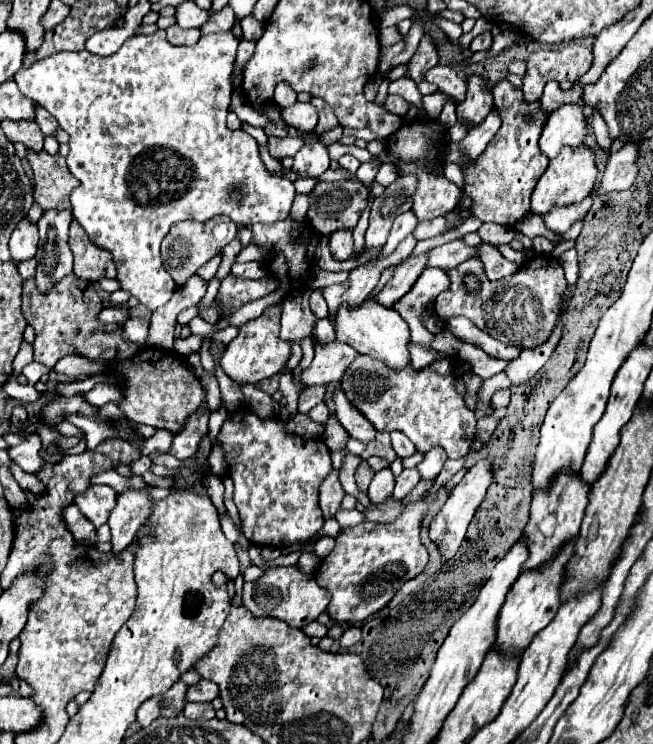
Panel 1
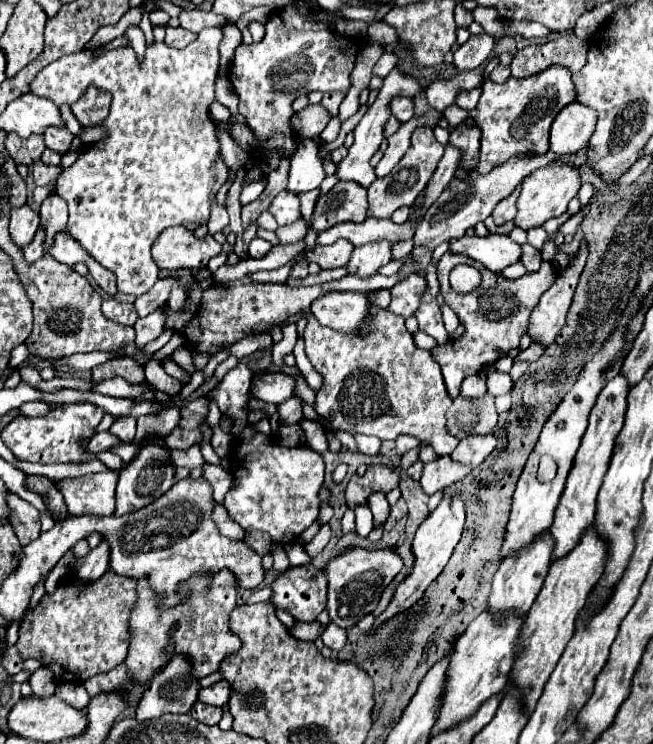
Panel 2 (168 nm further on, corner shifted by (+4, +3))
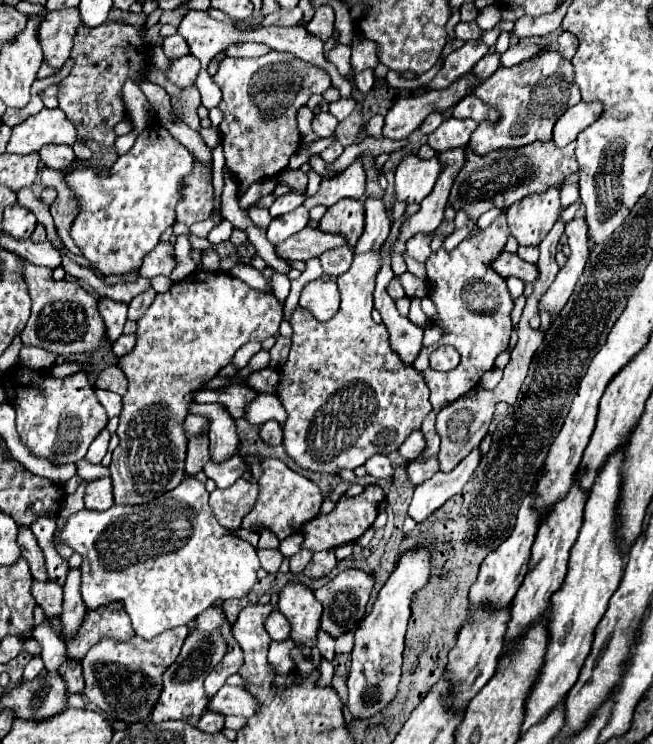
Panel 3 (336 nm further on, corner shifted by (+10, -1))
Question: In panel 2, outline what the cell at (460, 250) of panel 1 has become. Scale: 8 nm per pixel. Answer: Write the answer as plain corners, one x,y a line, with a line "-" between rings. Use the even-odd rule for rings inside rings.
488,234
484,238
480,236
454,238
450,240
450,252
464,254
476,262
482,262
492,272
500,272
502,268
518,262
522,256
520,246
512,242
508,236
500,234

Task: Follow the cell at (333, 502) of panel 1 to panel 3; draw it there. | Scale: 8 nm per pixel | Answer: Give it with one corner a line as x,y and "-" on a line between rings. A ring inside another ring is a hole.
258,394
250,404
246,404
244,418
254,426
260,426
268,420
276,420
282,425
286,421
287,414
282,410
282,404
280,404
278,396

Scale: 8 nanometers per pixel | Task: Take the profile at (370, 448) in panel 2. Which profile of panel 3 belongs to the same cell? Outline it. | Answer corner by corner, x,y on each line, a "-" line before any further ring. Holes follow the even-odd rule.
372,456
368,460
368,464
364,464
364,466
366,466
368,474
374,476
374,478
390,478
392,480
392,476
394,476
392,464
386,456

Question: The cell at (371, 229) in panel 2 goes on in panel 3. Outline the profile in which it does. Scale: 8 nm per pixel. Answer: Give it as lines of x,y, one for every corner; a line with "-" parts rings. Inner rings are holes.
306,226
300,234
290,236
288,240
276,246
276,256
282,260
310,260
320,256
330,248
338,248
336,244
344,244
340,234
324,234
322,230
314,230

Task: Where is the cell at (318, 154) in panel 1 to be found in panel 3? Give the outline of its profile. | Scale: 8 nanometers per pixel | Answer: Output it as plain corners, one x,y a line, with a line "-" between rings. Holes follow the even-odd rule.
294,192
282,194
282,196
278,196
276,202
270,206
270,216
272,216
272,218
278,218
278,216
282,216
282,214
286,214
286,212
292,212
292,210
298,208
302,202
304,202
304,194
294,194

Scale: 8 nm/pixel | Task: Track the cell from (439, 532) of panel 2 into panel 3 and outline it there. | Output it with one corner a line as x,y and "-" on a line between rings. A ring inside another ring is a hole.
416,548
406,552
392,576
380,590
372,612
360,622
356,630
356,644
352,650
352,666
348,676
348,710
352,718
372,718
380,714
396,696
402,674
404,634
410,618
410,602
418,588
430,578
430,548

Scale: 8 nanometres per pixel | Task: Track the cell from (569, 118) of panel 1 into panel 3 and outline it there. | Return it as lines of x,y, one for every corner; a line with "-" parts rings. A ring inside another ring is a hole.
578,102
576,106
568,108
554,126
554,144
566,146
576,140
576,136
596,122
604,112
602,102

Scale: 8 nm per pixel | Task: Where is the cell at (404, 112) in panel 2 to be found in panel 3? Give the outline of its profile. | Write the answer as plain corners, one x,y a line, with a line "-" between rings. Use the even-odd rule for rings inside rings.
466,72
444,90
428,90
410,98
400,98
386,114
386,124
382,136
388,140
402,140
408,138
430,112
444,112
458,104
464,96
472,94
478,86
478,80
472,72

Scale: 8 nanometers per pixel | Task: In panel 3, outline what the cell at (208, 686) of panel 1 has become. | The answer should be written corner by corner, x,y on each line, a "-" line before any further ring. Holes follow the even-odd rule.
224,686
214,698
210,698
208,710
224,716
234,714
234,716
250,718
260,710
260,706
244,686

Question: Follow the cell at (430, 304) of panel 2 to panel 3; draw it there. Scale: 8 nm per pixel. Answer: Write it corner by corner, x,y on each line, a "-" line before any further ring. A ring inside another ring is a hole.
404,252
404,260
406,260
406,266
408,266
408,272
412,272
412,274
414,274
414,276
418,276
418,278
424,278
426,268
424,268
424,264
422,264
422,262
414,260
414,258
412,258
412,256
408,256
406,252

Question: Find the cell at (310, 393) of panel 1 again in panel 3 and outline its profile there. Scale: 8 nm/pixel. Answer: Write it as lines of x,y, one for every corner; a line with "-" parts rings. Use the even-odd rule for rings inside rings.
270,420
266,424
260,426
260,440
270,444
270,446
278,446
282,442
282,436
280,436
280,424
276,420

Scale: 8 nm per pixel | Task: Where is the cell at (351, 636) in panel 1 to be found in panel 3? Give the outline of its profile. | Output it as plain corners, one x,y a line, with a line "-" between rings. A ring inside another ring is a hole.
322,630
318,632
318,650
320,650
320,654
322,654
324,660
328,660
328,662
334,660
334,638
328,636

